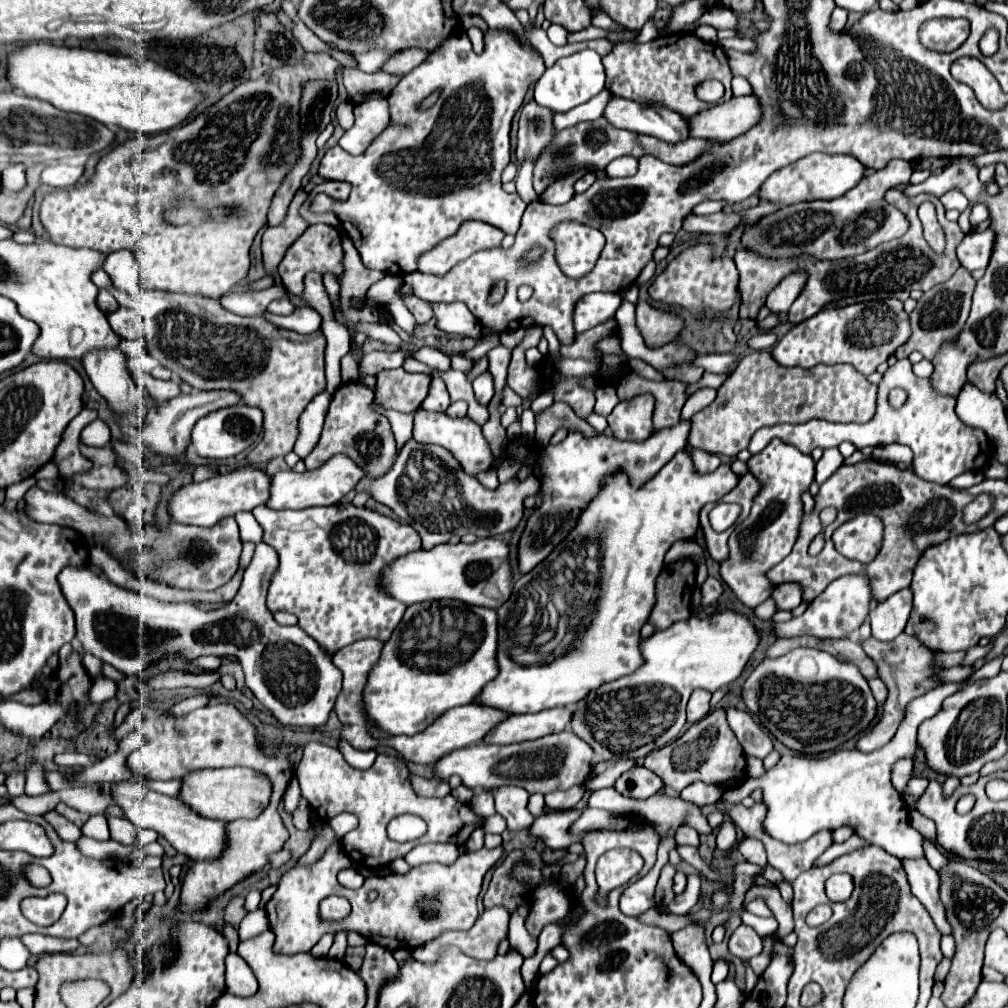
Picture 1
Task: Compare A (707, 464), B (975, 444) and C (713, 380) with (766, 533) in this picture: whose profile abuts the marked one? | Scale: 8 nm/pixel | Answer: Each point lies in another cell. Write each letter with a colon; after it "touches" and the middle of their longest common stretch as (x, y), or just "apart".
A: apart
B: touches (786, 443)
C: apart

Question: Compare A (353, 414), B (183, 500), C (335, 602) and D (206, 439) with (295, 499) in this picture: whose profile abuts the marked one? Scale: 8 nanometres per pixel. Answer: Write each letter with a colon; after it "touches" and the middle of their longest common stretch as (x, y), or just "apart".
A: touches (336, 454)
B: touches (269, 491)
C: touches (299, 508)
D: apart

